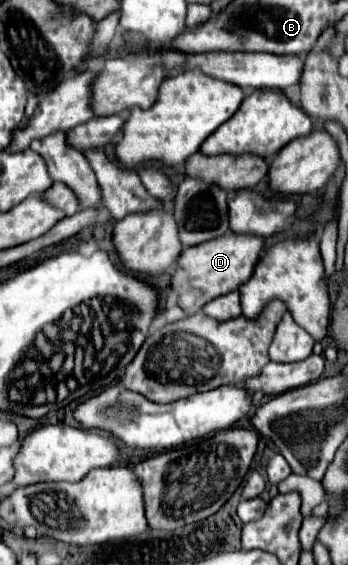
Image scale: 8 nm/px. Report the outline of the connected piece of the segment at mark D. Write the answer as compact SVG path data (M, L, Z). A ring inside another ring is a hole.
M228 232L220 238L208 240L204 244L184 248L176 260L176 268L170 276L170 288L178 296L178 306L188 314L196 314L204 308L210 300L224 296L232 290L238 290L240 284L244 284L250 274L254 272L254 266L258 262L258 254L262 250L264 240L260 236L240 236L234 232Z

